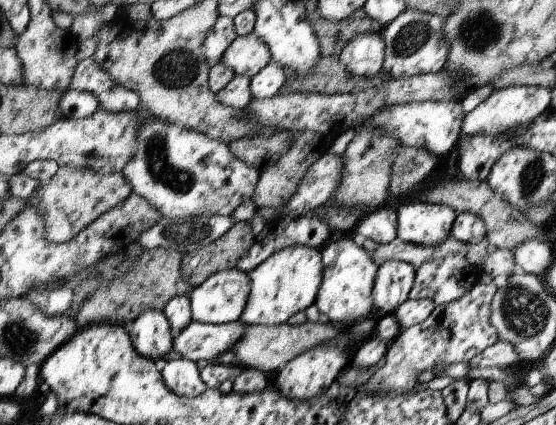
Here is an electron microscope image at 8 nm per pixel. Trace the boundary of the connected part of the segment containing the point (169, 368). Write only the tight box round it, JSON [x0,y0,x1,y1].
[161,359,209,398]

